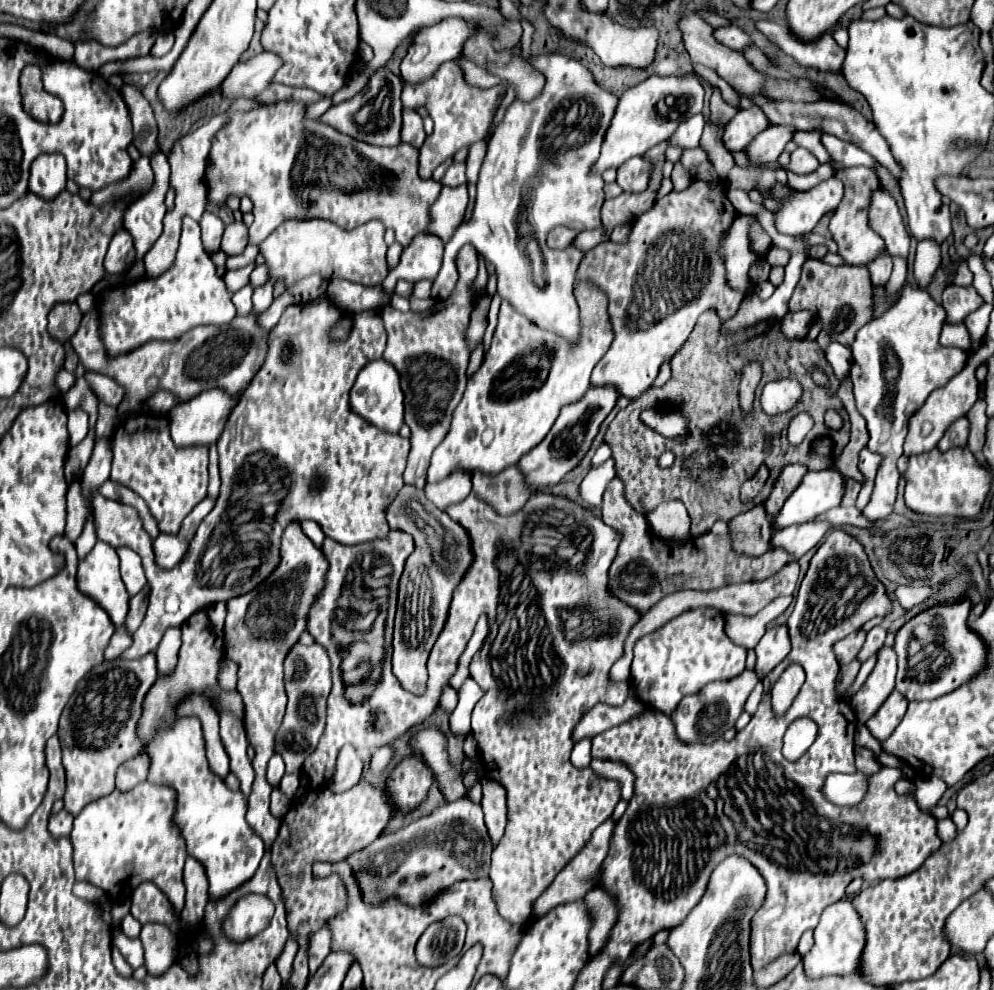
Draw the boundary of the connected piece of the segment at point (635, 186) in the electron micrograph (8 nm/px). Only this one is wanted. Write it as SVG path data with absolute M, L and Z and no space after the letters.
M631 158L617 170L617 184L625 192L643 192L649 184L651 164L645 158Z

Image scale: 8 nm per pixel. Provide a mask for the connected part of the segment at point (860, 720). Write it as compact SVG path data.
M883 646L879 650L877 666L869 674L869 678L861 686L861 690L851 698L851 706L853 706L855 716L857 716L857 726L865 726L865 722L879 710L879 706L893 692L895 672L897 672L895 650Z

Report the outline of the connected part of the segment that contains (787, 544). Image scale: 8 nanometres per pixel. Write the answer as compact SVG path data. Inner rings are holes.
M809 520L803 524L793 524L787 528L779 528L773 534L771 546L779 546L783 550L787 550L789 554L795 554L795 558L801 558L805 552L809 552L811 548L815 548L823 536L829 532L831 524L823 522L823 520Z

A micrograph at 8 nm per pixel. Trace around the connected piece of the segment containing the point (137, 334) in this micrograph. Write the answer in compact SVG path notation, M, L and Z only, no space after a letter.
M191 218L183 220L183 234L171 270L167 270L159 278L143 278L125 284L121 288L109 288L97 298L97 306L101 310L101 338L109 356L127 354L151 340L177 340L181 334L185 334L195 326L203 326L203 324L221 326L235 318L235 306L231 302L231 294L227 292L225 282L219 276L215 276L215 264L209 260L201 244L199 224Z

